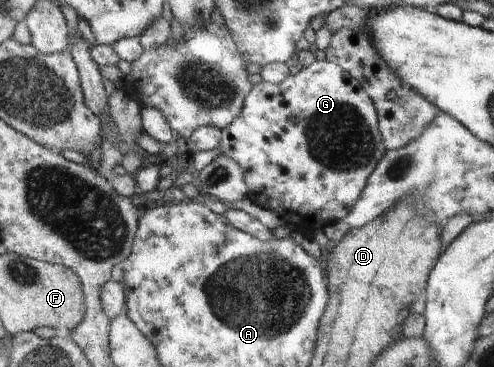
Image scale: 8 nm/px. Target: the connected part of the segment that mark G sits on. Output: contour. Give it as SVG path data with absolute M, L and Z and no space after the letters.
M327 59L316 60L310 66L301 68L297 74L286 76L280 84L272 84L263 80L261 83L252 85L243 102L240 114L232 120L228 127L221 129L220 149L222 154L238 164L242 174L244 174L244 182L248 186L248 190L250 188L250 192L254 194L257 204L261 204L264 208L276 212L292 229L308 235L314 234L318 230L323 230L328 224L342 221L345 216L352 212L354 204L360 200L370 174L372 174L376 164L380 162L386 151L378 126L379 120L376 107L361 85L342 70L338 64Z

